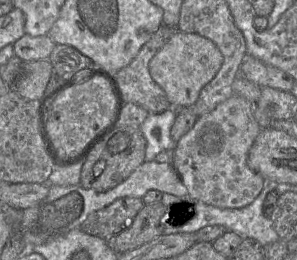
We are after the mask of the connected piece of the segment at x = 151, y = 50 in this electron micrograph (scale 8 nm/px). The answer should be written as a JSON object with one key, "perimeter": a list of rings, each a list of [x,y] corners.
{"perimeter":[[[161,25],[131,63],[115,73],[125,103],[141,106],[150,114],[171,108],[165,91],[152,79],[149,62],[177,29]]]}

